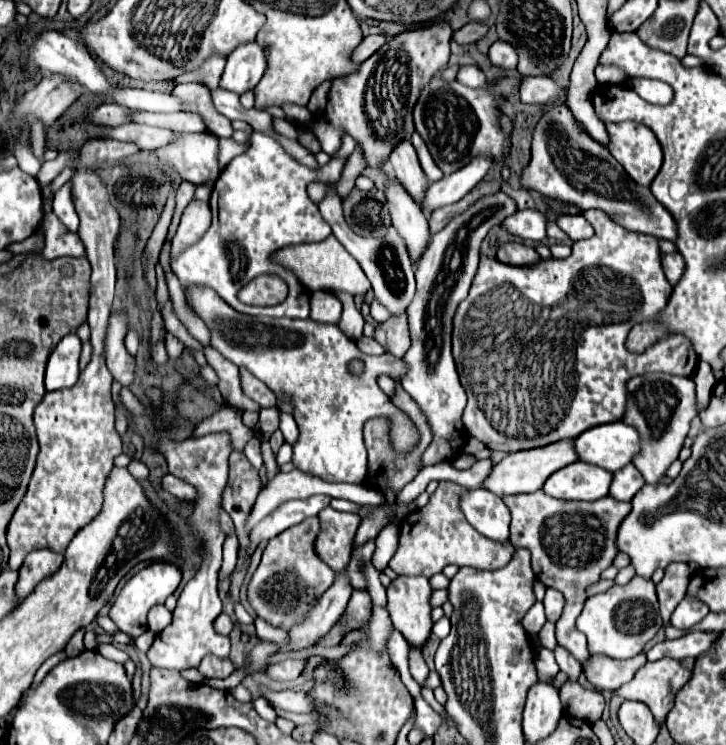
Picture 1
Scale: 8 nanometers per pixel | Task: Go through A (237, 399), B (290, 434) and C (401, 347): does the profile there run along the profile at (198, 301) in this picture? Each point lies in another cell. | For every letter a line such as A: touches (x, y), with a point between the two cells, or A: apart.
A: touches (224, 356)
B: touches (298, 429)
C: touches (393, 354)

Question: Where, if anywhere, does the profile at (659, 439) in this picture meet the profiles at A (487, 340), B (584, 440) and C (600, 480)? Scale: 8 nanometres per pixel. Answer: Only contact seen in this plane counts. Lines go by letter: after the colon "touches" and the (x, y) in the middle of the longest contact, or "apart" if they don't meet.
A: touches (644, 373)
B: touches (638, 434)
C: apart

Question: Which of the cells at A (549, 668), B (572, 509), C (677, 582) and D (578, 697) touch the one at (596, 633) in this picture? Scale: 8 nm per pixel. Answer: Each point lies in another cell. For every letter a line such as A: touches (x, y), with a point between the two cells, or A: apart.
A: apart
B: touches (580, 630)
C: touches (658, 604)
D: apart

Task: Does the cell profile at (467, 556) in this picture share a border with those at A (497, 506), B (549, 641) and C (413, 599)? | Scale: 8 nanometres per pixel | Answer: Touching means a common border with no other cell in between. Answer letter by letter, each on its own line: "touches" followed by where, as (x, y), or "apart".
A: touches (472, 524)
B: apart
C: touches (414, 574)

